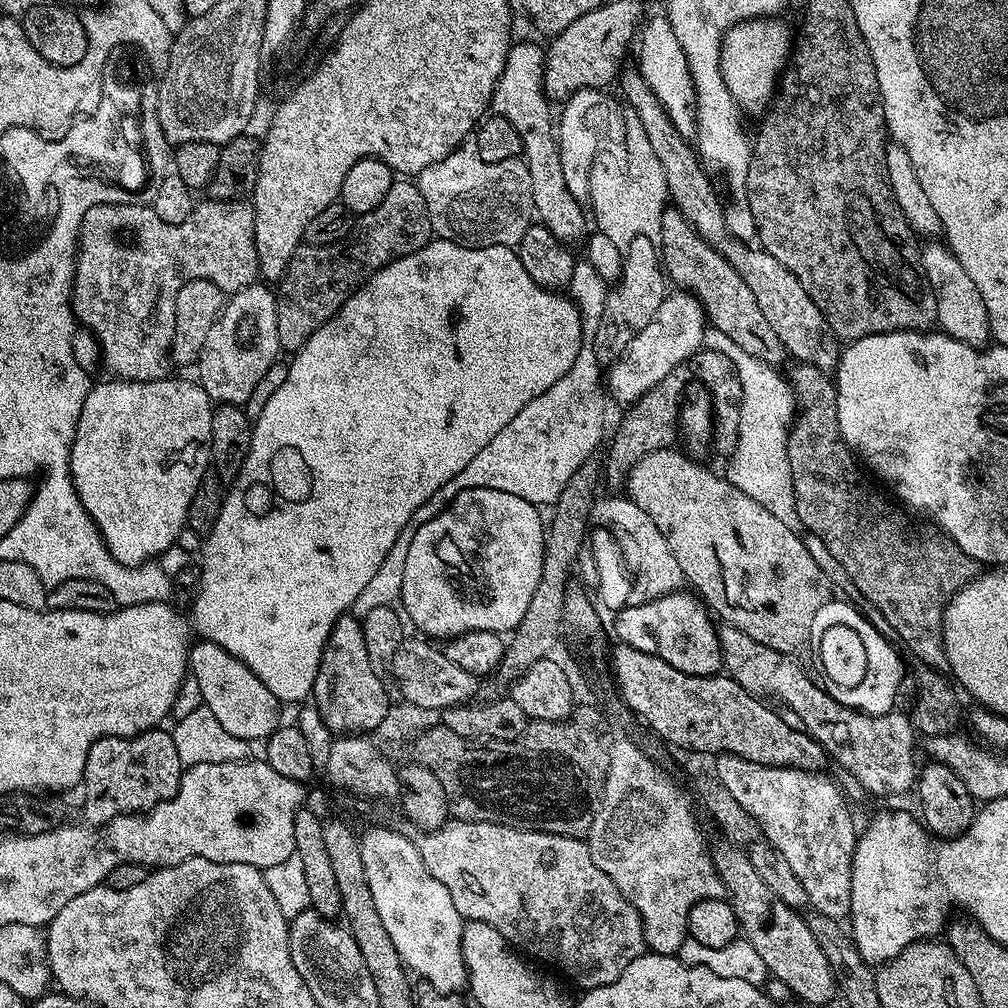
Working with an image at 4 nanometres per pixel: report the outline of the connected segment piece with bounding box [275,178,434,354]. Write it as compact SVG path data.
M396 178L390 190L386 190L384 201L374 211L363 213L346 239L338 244L301 243L278 282L280 290L275 293L281 349L288 354L299 352L310 334L332 319L365 280L407 252L425 248L433 236L426 198L422 198L419 183Z

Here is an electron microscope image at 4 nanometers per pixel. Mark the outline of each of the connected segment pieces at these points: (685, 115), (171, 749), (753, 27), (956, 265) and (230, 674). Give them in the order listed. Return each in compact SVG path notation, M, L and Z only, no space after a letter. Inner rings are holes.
M660 14L652 21L645 23L638 32L638 44L640 40L640 69L643 78L651 86L651 90L662 102L667 110L668 116L674 122L676 129L680 131L681 136L692 138L696 135L696 105L695 105L695 88L692 85L690 70L687 68L686 54L683 53L682 46L674 36L674 30L671 29L671 22L668 21L667 15Z
M153 730L139 736L104 736L94 742L90 754L86 754L82 781L83 819L89 825L99 826L119 816L147 813L149 808L176 793L181 775L182 765L171 731Z
M759 18L740 20L723 33L721 42L721 76L725 80L726 89L730 90L734 102L744 114L757 112L763 114L768 111L778 87L778 81L790 59L794 47L793 33L788 33L788 28L780 18Z
M942 242L925 243L920 250L920 261L926 278L934 290L939 331L945 336L954 338L958 342L966 342L975 348L985 347L990 340L986 306L982 302L982 294L978 294L978 286L974 286L970 274L962 270L962 262L958 262L952 249Z
M205 640L189 649L192 678L201 687L204 705L230 734L249 742L267 739L280 725L280 701L250 669L224 648Z

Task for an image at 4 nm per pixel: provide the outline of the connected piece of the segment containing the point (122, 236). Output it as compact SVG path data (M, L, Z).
M204 198L181 224L162 222L144 202L99 204L82 218L76 249L76 277L72 280L72 310L81 325L96 335L104 364L113 377L122 380L162 380L169 375L170 349L176 325L178 290L191 280L209 280L225 294L257 283L260 276L254 238L254 210L247 199Z

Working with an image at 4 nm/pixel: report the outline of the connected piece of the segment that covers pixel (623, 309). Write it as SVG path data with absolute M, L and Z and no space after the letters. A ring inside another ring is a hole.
M651 235L636 236L626 246L623 253L621 274L615 281L614 287L608 293L605 302L605 310L602 320L598 325L597 338L595 340L596 354L600 362L615 362L624 353L637 334L650 322L650 318L662 306L666 295L666 273L662 267L662 257L658 251L658 244Z

